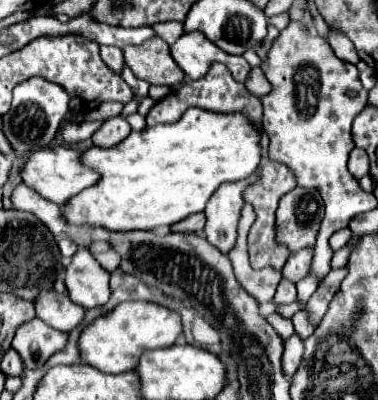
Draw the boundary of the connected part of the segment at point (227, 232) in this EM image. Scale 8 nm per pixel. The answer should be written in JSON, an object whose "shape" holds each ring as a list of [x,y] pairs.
{"shape":[[[253,174],[253,178],[249,178],[247,182],[231,182],[221,186],[221,190],[213,194],[213,198],[205,208],[205,216],[207,216],[205,238],[223,254],[227,254],[235,246],[237,222],[243,208],[241,190],[245,190],[245,186],[255,180],[257,180],[257,174]]]}

